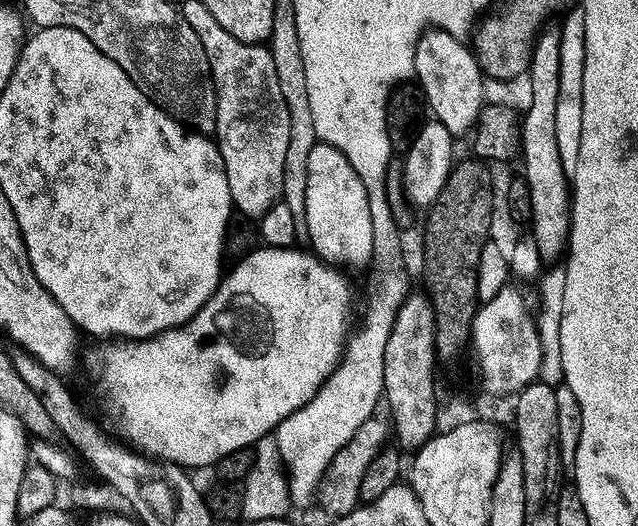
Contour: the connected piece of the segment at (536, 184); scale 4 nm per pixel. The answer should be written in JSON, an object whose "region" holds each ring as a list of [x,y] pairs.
{"region":[[[546,26],[534,40],[528,74],[533,86],[531,107],[519,119],[519,159],[525,162],[523,178],[531,189],[531,238],[542,260],[560,260],[569,246],[571,218],[571,179],[559,161],[559,145],[555,145],[555,109],[559,102],[559,45],[561,32],[556,26]]]}

